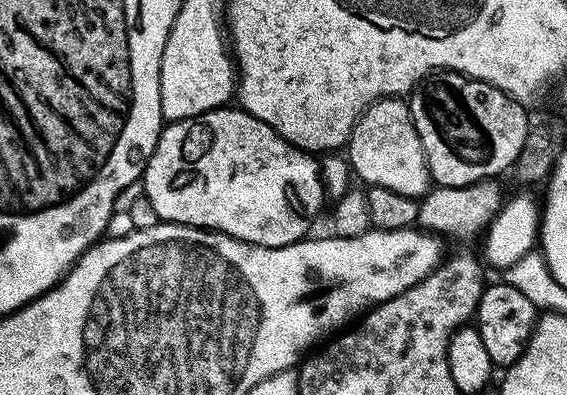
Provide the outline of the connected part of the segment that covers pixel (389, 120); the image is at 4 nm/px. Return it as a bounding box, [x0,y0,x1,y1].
[348,98,432,199]

